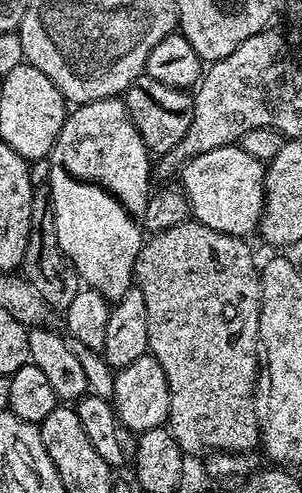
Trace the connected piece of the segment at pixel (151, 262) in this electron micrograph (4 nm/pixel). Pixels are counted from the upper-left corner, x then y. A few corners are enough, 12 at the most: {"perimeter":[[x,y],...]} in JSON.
{"perimeter":[[190,218],[135,287],[182,452],[247,452],[261,274]]}

